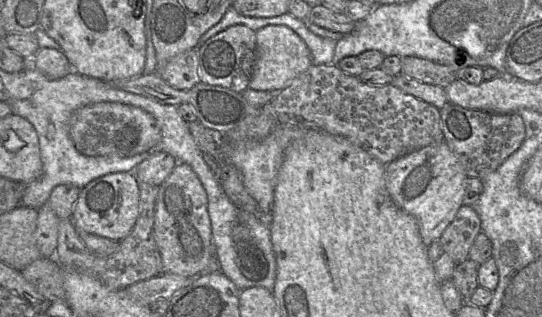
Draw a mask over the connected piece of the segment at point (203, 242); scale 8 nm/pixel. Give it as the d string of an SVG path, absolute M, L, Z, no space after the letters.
M177 163L159 186L155 205L154 238L162 259L163 273L197 277L214 256L214 242L206 191L193 169Z

